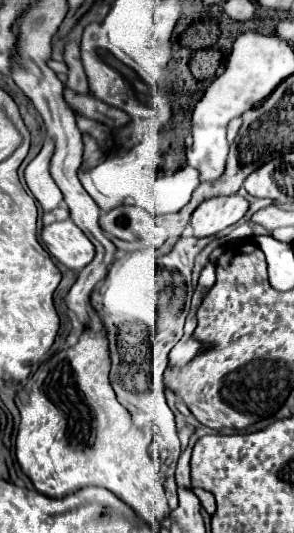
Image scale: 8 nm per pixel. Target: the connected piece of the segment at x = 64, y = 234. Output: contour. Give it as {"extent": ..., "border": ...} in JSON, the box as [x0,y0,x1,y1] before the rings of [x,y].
{"extent":[40,219,94,271],"border":[[[70,219],[46,225],[42,229],[40,241],[54,259],[74,271],[84,269],[94,257],[94,245],[74,223],[70,223]]]}

